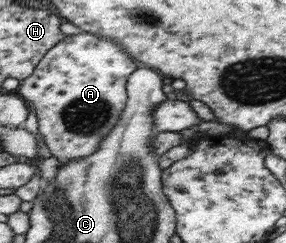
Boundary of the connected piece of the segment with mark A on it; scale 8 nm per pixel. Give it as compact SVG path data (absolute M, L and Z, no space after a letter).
M81 32L75 36L66 36L48 55L41 60L36 71L28 79L22 81L16 92L36 112L39 132L44 137L51 154L61 164L67 164L77 158L87 158L93 154L107 136L117 126L122 112L129 100L128 80L137 69L145 65L133 60L125 50L119 48L113 40L105 40L92 33Z

